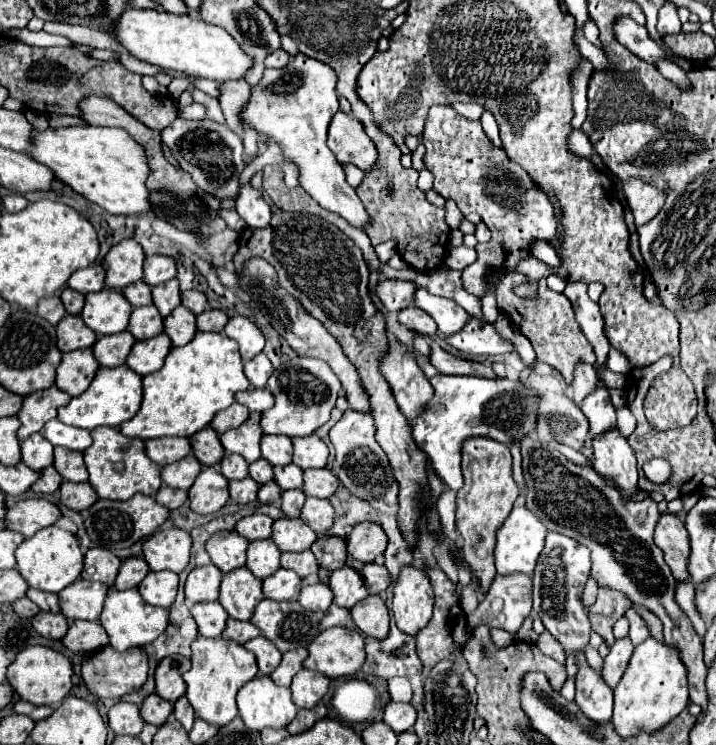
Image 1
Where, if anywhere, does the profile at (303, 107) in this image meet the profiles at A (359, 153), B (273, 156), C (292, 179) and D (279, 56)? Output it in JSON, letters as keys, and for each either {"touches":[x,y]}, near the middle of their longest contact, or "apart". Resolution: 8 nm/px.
{"A":{"touches":[327,138]},"B":{"touches":[281,148]},"C":{"touches":[298,170]},"D":{"touches":[279,67]}}

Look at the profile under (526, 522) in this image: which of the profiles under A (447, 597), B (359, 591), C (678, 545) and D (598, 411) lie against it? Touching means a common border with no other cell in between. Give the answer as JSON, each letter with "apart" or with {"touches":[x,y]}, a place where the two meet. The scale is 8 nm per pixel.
{"A":"apart","B":"apart","C":"apart","D":"apart"}

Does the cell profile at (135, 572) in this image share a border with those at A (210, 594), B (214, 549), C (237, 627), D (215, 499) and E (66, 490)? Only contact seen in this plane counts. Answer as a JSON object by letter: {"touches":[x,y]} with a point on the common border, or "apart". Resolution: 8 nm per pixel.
{"A":"apart","B":"apart","C":"apart","D":"apart","E":"apart"}

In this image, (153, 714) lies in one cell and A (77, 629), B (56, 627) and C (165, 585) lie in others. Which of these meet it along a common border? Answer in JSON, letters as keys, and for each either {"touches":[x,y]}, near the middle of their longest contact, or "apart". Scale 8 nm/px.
{"A":"apart","B":"apart","C":"apart"}

